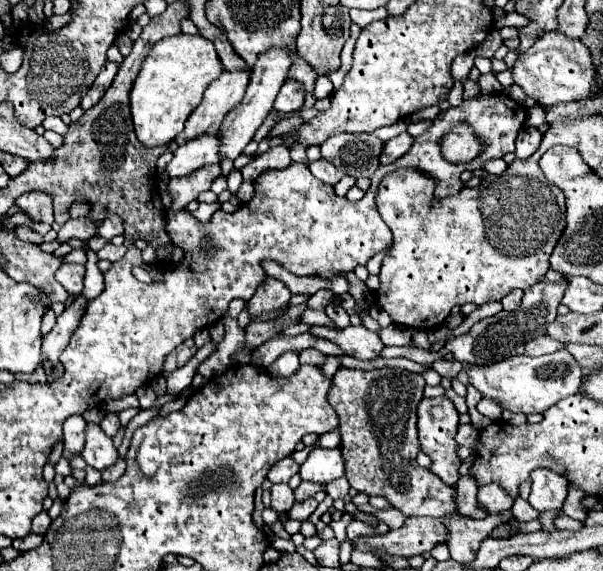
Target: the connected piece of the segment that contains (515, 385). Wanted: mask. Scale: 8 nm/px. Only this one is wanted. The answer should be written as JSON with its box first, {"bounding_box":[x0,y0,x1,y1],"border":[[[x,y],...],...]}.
{"bounding_box":[464,350,582,414],"border":[[[566,350],[530,358],[530,356],[512,356],[490,366],[470,366],[464,364],[468,374],[468,384],[472,384],[484,398],[494,400],[500,408],[516,414],[534,414],[546,412],[550,406],[560,402],[566,396],[572,396],[580,390],[582,370],[576,364],[574,356]]]}

